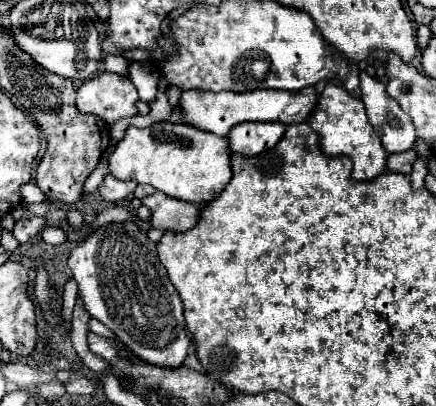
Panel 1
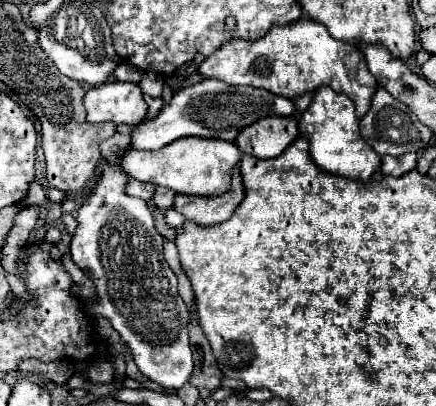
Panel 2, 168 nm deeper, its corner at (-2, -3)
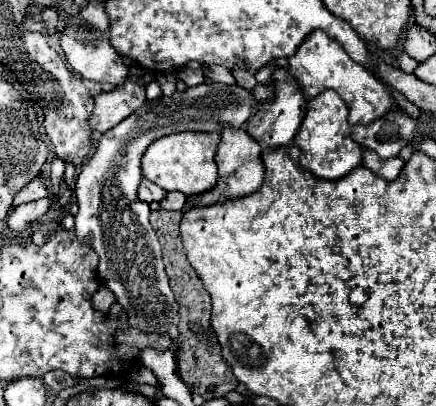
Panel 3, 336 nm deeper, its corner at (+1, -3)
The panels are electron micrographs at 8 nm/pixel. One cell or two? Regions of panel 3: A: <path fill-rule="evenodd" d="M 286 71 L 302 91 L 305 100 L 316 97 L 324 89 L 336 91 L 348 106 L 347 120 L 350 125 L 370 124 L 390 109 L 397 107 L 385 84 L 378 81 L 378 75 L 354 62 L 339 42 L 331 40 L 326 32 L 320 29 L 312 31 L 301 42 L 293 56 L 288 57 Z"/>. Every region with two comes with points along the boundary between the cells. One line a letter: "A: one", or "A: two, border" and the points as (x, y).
A: one

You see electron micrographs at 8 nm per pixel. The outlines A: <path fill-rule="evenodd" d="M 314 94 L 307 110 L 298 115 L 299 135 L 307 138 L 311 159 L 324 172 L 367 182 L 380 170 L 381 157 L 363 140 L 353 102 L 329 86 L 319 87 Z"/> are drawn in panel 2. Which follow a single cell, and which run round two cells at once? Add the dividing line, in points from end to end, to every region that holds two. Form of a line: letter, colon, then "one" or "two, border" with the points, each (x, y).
A: one

